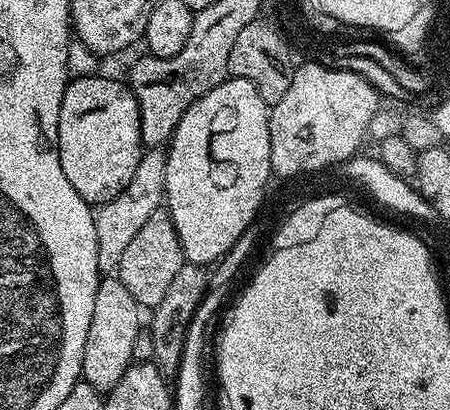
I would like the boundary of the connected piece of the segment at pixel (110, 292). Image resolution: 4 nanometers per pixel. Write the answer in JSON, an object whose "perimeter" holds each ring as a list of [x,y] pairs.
{"perimeter":[[[118,278],[100,279],[93,298],[93,318],[89,321],[89,334],[85,334],[82,379],[101,394],[111,391],[133,363],[133,342],[139,337],[141,305],[125,290]]]}

